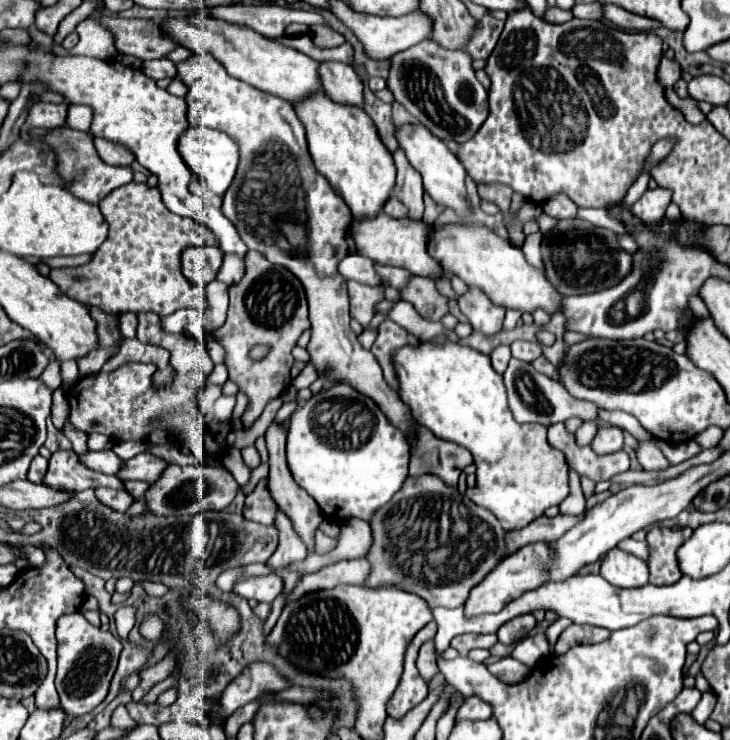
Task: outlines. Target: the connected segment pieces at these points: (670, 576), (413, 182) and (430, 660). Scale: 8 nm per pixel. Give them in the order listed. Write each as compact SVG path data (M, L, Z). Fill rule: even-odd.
M655 525L647 533L647 543L651 547L649 555L649 571L651 583L655 585L673 585L681 579L681 569L677 563L677 547L691 537L693 529L669 529L663 525Z
M401 147L393 153L395 165L397 165L397 185L395 185L395 197L409 209L411 219L421 219L423 215L423 183L419 171L405 159L405 151Z
M427 641L427 643L421 645L419 659L417 659L417 669L419 669L419 673L421 673L421 677L425 681L431 681L439 673L437 659L435 659L435 643L433 641Z

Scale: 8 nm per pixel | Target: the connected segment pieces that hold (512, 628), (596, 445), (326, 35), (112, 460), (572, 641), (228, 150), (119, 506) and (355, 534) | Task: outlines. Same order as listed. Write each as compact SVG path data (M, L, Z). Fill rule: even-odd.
M525 613L525 615L519 615L519 617L513 617L509 623L501 625L499 631L497 631L497 637L503 645L509 645L509 643L515 643L519 641L525 633L529 633L533 627L537 625L537 619L533 613Z
M601 427L599 433L595 435L595 439L591 441L593 451L597 451L599 455L605 453L615 453L623 447L623 439L625 439L625 431L621 427Z
M323 25L309 27L309 35L315 41L315 45L319 45L319 47L337 47L345 41L343 35L339 35L337 31L333 31L329 27L323 27Z
M87 449L85 453L77 455L81 459L81 465L91 467L93 471L101 471L107 475L115 475L121 467L121 459L113 455L113 451L91 451Z
M571 625L557 639L555 649L553 649L553 655L563 655L573 645L581 645L581 643L601 643L601 641L605 641L609 637L609 633L611 633L609 629L601 629L601 627Z
M189 127L179 139L179 153L203 185L207 185L217 195L225 195L229 183L233 183L235 179L239 163L239 147L233 137L209 127Z
M95 489L95 495L101 503L105 503L107 507L113 507L113 511L121 511L125 513L129 509L129 505L133 503L133 497L127 491L115 491L115 489Z
M351 519L341 525L341 535L339 535L339 545L329 551L331 563L341 561L341 559L351 559L351 557L365 557L371 547L371 527L369 523L361 519Z

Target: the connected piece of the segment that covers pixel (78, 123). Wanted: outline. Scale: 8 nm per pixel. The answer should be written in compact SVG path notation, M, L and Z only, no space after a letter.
M69 105L69 115L67 115L67 125L79 131L89 131L93 121L93 109L85 105Z

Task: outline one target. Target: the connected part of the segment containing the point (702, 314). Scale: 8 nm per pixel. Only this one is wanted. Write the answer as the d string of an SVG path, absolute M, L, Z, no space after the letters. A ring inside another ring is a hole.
M691 297L689 304L698 320L703 320L710 316L705 303L700 297Z

